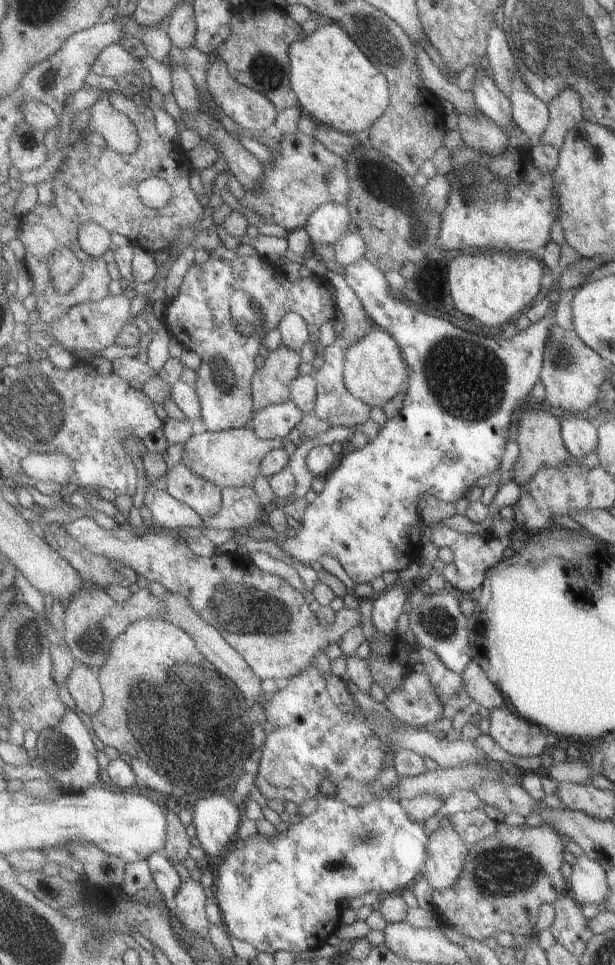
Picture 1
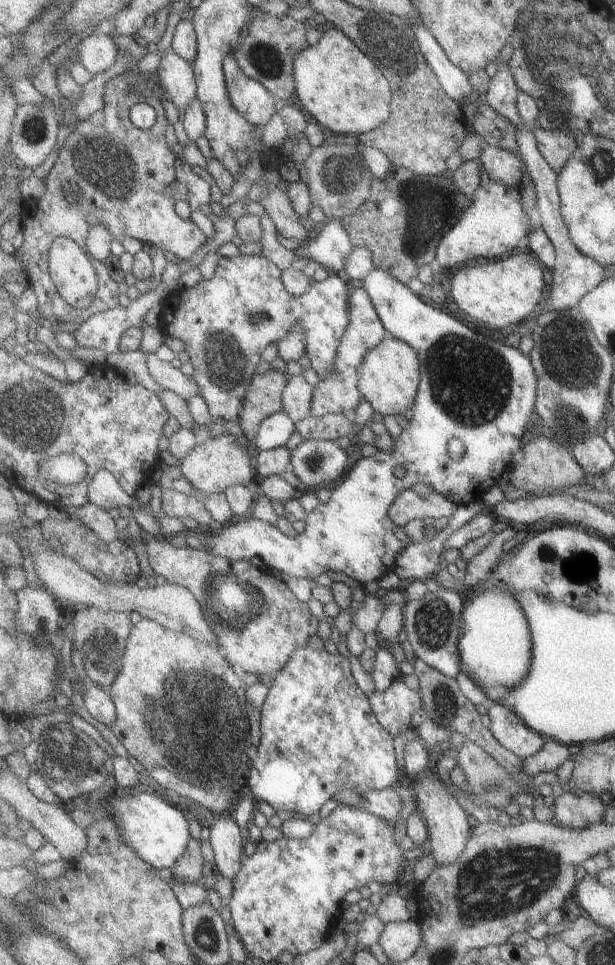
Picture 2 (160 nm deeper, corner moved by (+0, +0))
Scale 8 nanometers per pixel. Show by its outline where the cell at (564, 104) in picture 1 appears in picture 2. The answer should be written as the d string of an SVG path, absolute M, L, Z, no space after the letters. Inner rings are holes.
M534 127L533 131L541 154L548 160L549 166L559 174L568 165L571 155L578 147L576 138L559 130L546 131Z

